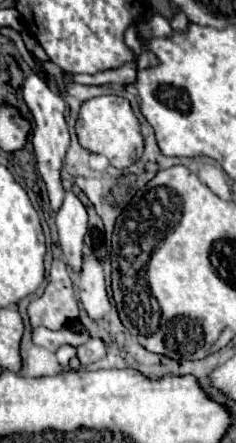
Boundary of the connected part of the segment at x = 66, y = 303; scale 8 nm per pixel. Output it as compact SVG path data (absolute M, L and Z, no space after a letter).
M58 259L52 261L50 279L44 293L28 305L32 327L48 327L58 331L72 319L78 319L78 303L74 297L72 281L66 273L66 265Z

